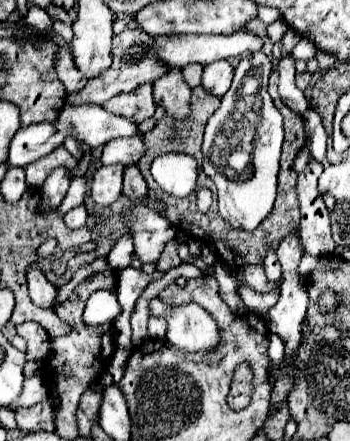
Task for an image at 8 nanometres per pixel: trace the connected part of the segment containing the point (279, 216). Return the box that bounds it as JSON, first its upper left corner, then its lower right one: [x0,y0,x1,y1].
[148,72,306,269]

